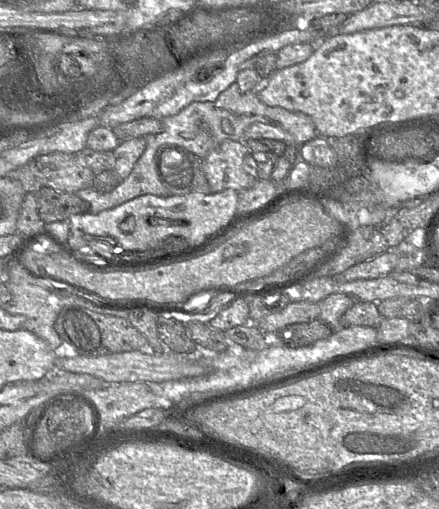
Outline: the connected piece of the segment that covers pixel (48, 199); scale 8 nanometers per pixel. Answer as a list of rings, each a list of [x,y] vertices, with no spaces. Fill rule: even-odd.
[[[42,186],[37,195],[39,217],[45,224],[67,221],[74,214],[91,213],[91,205],[74,193]]]

